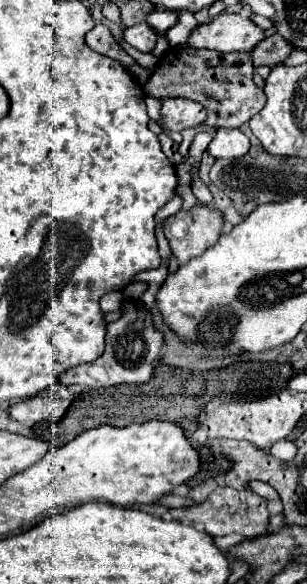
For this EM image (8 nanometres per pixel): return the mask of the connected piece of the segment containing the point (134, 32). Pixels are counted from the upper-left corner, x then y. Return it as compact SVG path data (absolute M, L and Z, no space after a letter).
M139 23L125 29L125 41L143 53L151 53L157 43L157 33L147 23Z

